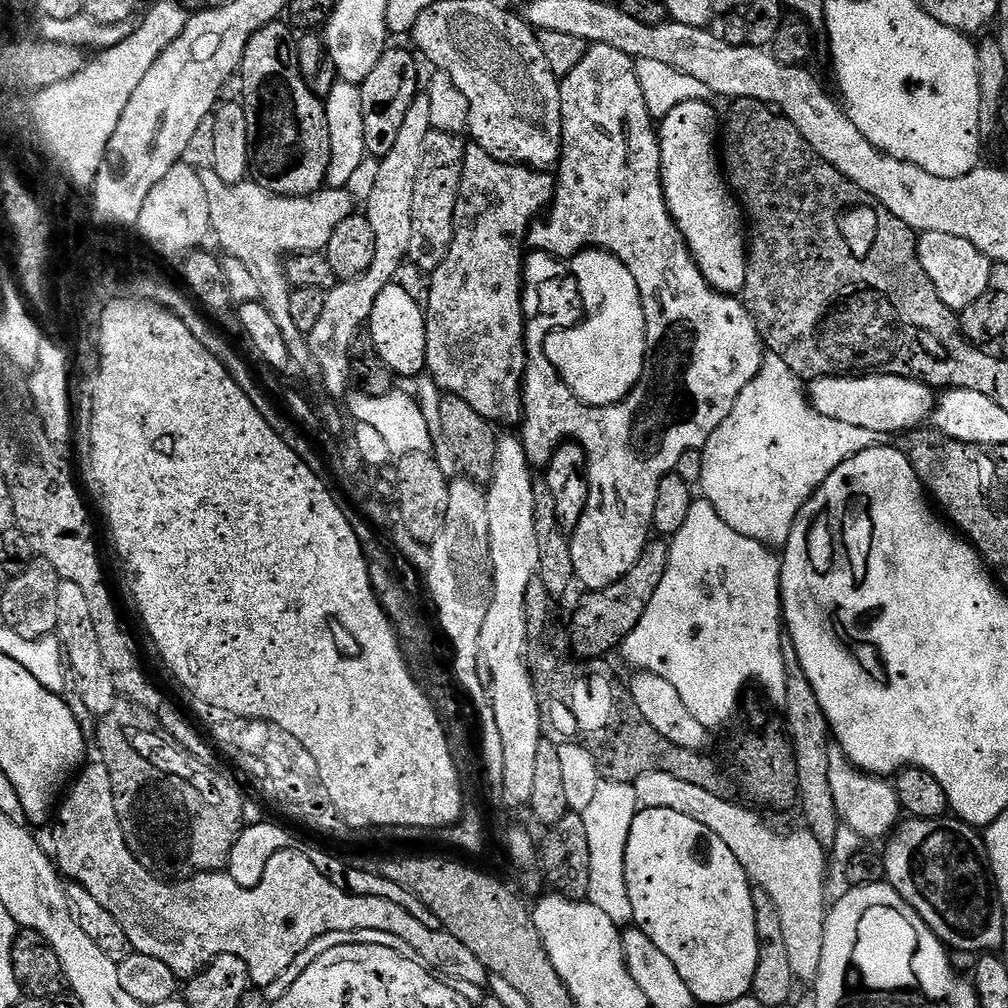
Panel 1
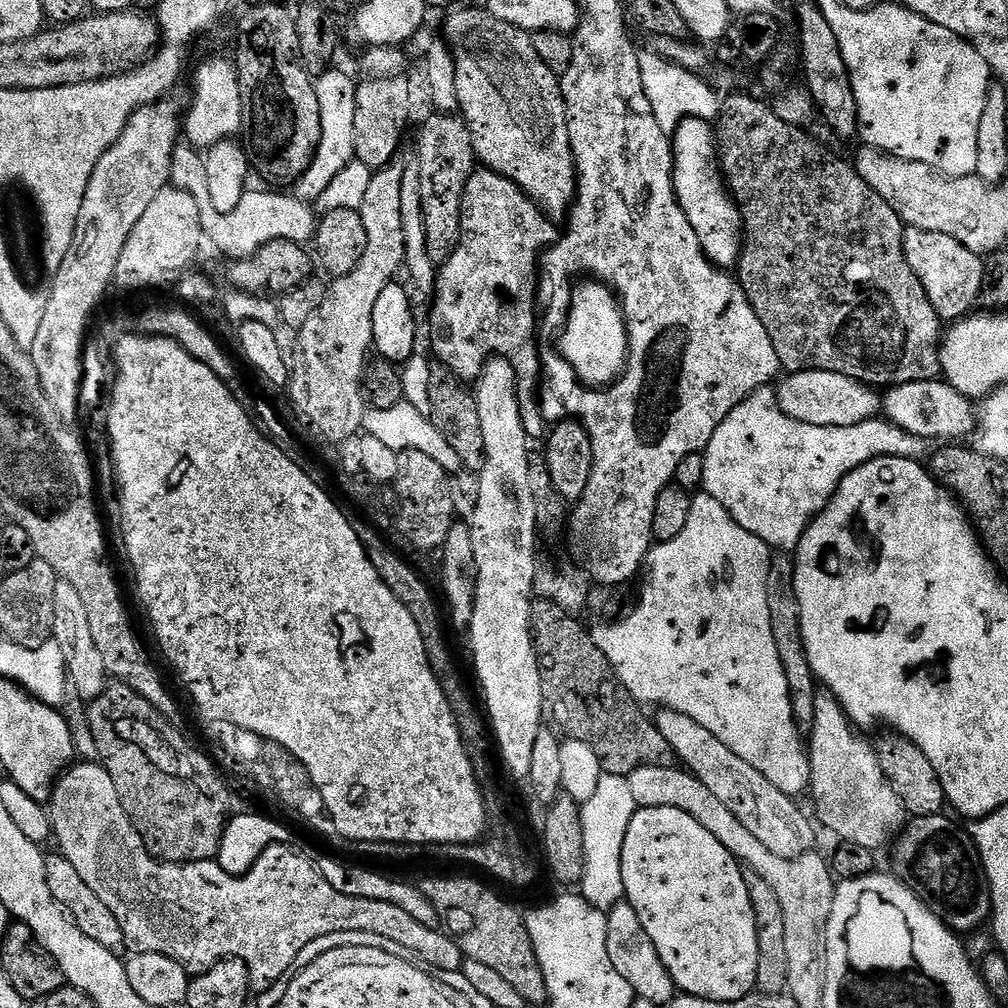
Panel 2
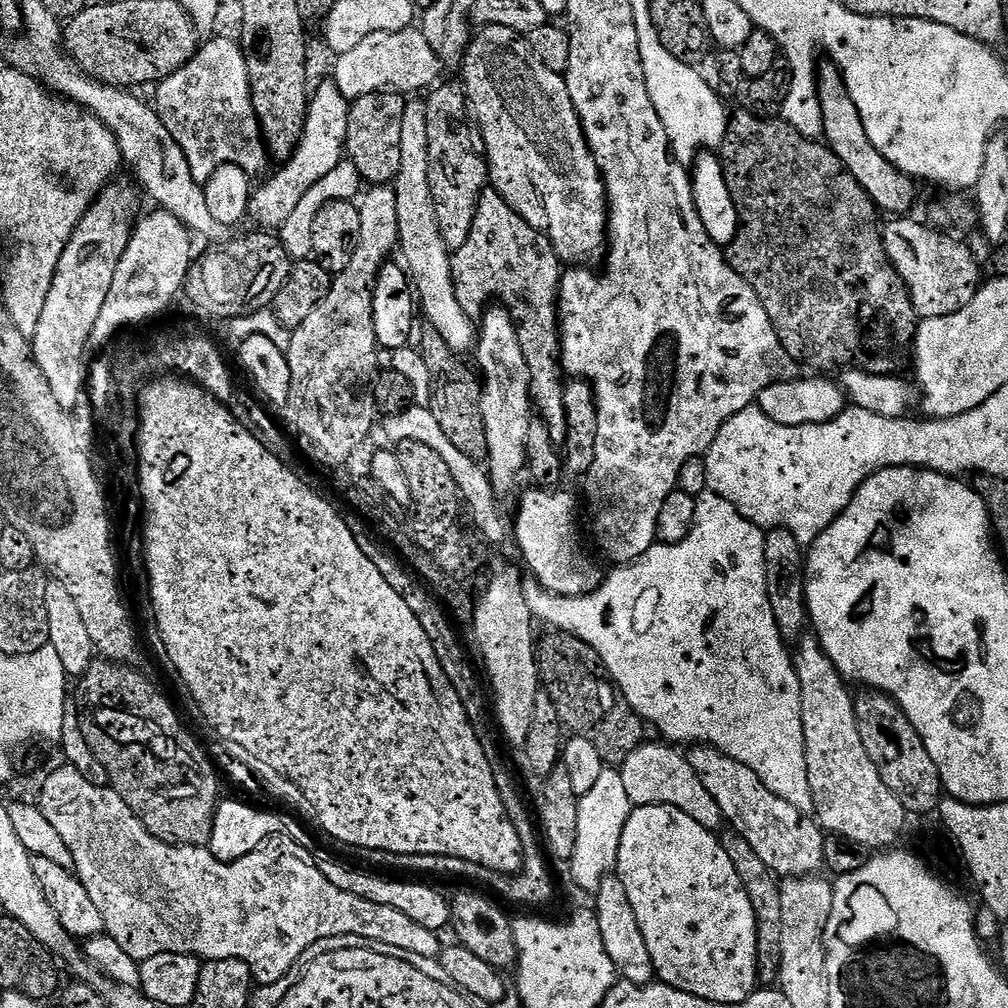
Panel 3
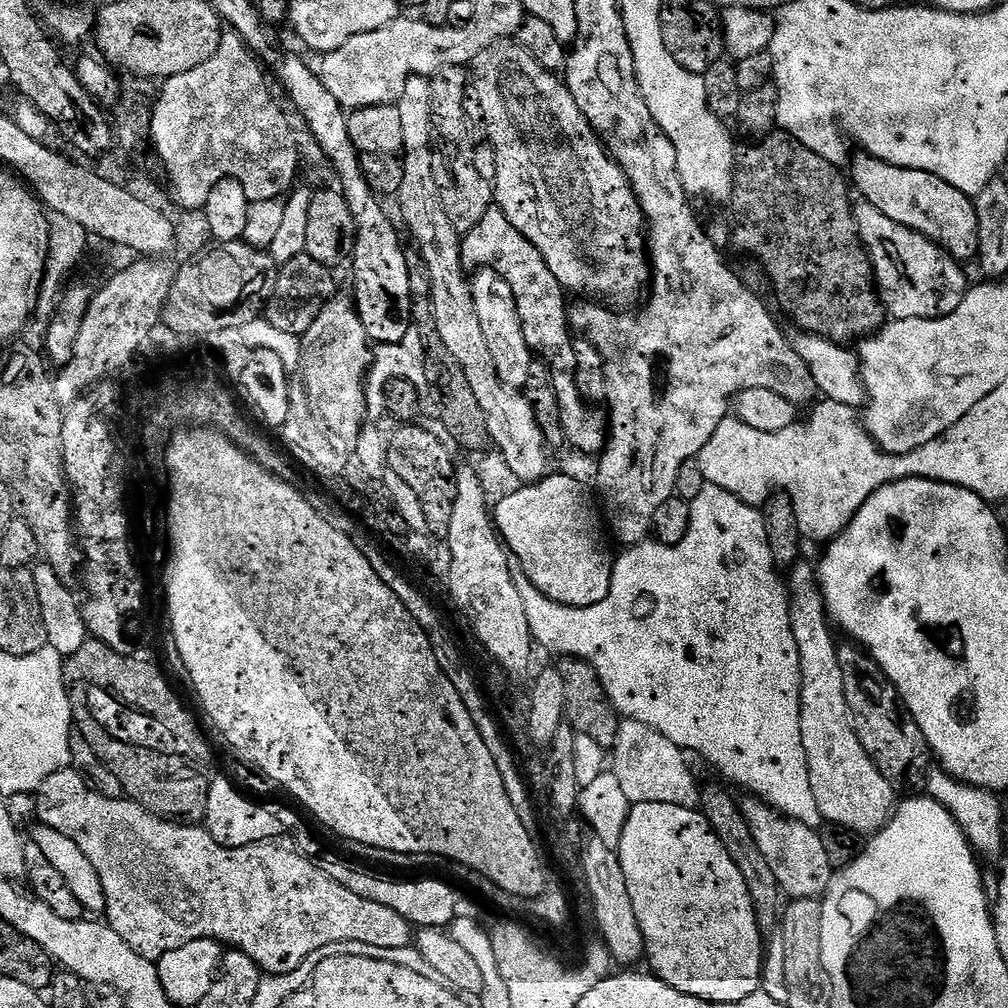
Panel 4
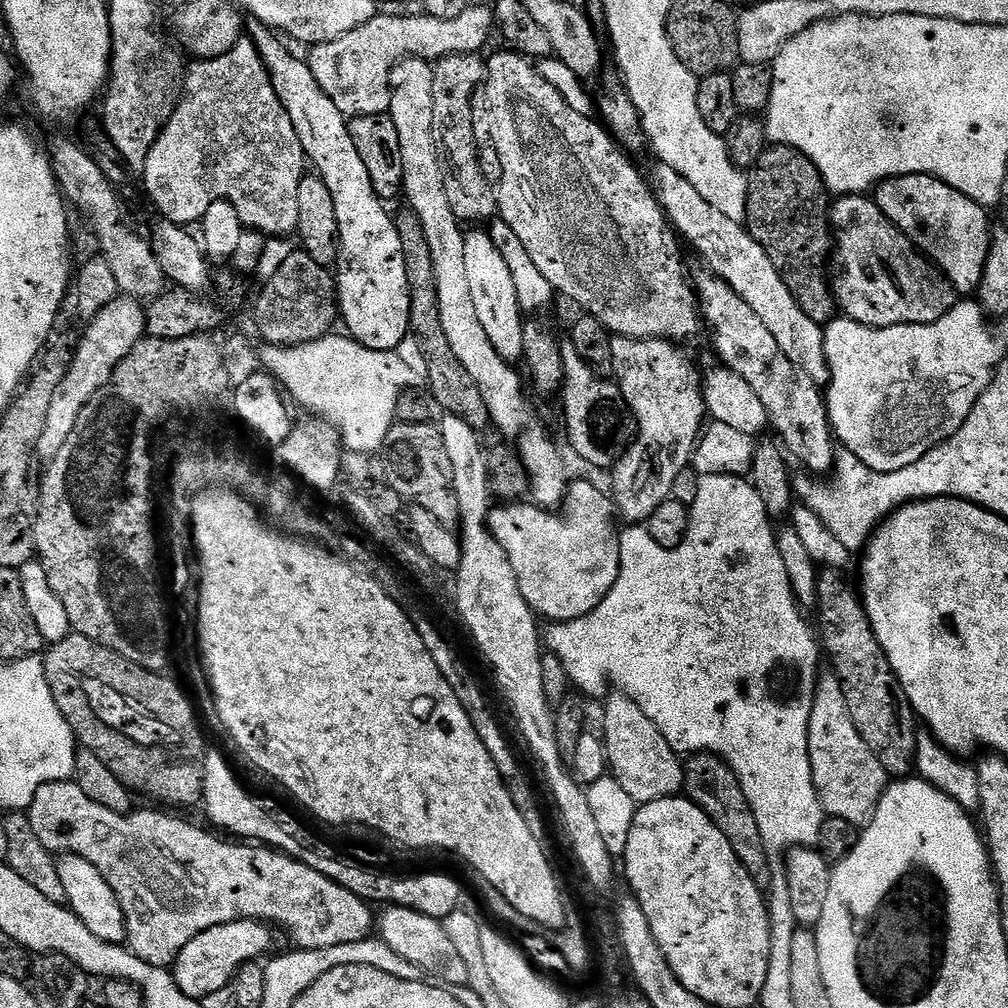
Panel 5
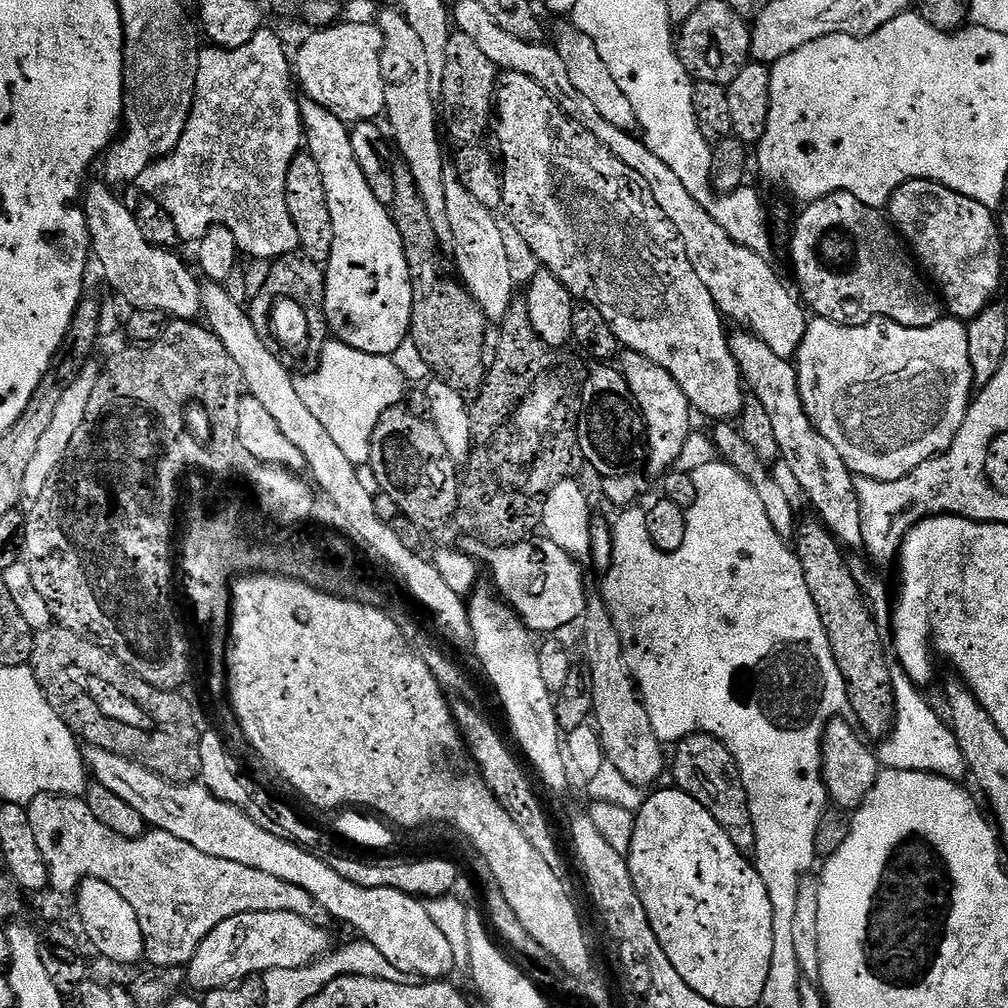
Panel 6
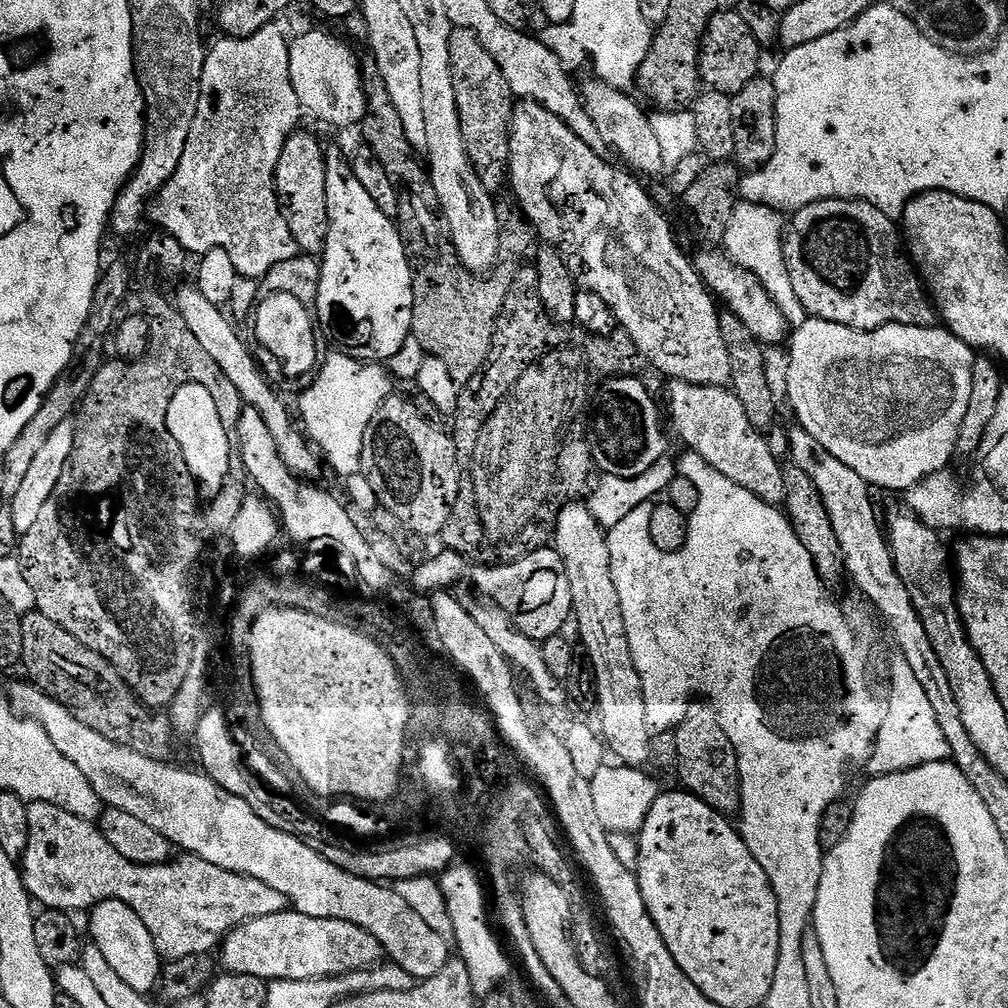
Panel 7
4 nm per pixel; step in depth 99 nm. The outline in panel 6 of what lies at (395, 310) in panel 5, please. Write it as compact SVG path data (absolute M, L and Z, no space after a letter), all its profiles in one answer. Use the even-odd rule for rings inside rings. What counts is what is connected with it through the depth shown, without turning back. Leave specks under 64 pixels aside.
M307 98L300 100L300 121L304 124L304 144L307 155L318 162L322 173L322 186L326 186L326 206L330 206L330 222L334 222L334 246L324 274L324 317L329 333L362 354L395 357L410 336L412 327L412 279L406 266L406 254L402 250L402 238L398 226L394 226L391 211L374 198L374 193L354 158L354 146L350 146L352 133L330 110L318 106Z

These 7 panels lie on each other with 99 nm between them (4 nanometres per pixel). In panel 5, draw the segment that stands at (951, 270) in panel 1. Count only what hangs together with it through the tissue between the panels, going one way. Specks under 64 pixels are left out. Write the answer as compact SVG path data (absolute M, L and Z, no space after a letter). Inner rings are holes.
M864 194L839 197L830 208L830 232L834 237L830 268L836 271L830 276L830 291L847 319L871 328L929 324L958 303L952 283L882 214L875 199Z

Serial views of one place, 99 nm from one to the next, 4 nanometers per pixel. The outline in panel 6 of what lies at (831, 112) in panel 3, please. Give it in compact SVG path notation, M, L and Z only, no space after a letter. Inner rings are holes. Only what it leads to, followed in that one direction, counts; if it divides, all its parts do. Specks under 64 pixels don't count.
M911 180L894 190L886 215L892 227L914 253L915 259L922 265L923 271L930 277L931 283L938 289L949 317L967 322L982 314L982 310L999 297L996 295L999 294L1000 283L1004 280L1005 241L1000 235L1000 225L993 209L933 180Z

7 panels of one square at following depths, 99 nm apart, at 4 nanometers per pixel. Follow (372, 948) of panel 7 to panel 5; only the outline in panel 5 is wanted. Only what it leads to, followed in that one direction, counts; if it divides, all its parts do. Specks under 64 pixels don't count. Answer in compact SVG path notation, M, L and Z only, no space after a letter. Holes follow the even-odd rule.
M235 920L222 926L210 926L210 930L202 930L178 954L178 958L170 965L174 982L178 982L178 990L195 1000L204 1001L214 990L222 990L222 986L230 983L236 971L243 964L256 962L260 955L272 944L273 929L259 920Z

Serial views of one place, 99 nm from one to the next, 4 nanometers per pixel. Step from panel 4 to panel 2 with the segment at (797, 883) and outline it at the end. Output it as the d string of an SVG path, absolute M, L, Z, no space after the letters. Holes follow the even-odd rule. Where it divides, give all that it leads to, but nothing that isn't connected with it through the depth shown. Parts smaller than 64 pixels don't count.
M659 709L657 713L654 716L655 726L662 738L669 742L679 763L698 777L710 790L710 794L720 799L728 807L730 814L734 814L766 850L773 851L780 858L791 860L813 851L816 840L813 821L786 794L784 788L774 786L764 774L754 770L750 762L743 761L734 750L727 749L710 730L703 729L692 718L668 709Z

